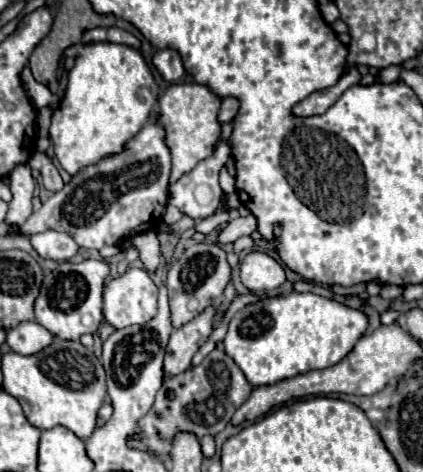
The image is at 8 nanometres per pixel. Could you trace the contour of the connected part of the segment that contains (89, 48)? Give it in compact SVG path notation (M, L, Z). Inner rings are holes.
M78 42L68 46L64 54L76 62L68 74L64 98L53 113L49 138L60 166L74 176L80 168L100 160L100 156L120 152L124 140L140 132L152 106L158 102L158 86L136 48L108 42Z

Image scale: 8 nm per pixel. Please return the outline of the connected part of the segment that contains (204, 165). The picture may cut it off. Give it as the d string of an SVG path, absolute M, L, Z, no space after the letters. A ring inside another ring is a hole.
M228 142L216 148L214 156L202 160L186 172L176 184L168 190L168 202L174 204L184 216L198 220L208 218L216 212L222 198L222 188L218 184L220 168L230 160L230 146Z

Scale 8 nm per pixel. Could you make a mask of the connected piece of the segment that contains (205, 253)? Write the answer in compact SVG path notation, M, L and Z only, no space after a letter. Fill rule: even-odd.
M202 242L184 250L184 254L170 266L166 276L166 288L170 298L170 312L174 328L198 316L208 304L216 304L222 300L222 292L230 282L230 266L226 260L226 252L218 244Z

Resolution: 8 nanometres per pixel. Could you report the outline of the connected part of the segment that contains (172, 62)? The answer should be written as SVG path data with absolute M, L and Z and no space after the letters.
M158 50L152 58L152 64L162 74L166 82L176 82L184 74L184 66L180 60L180 54L174 50Z

